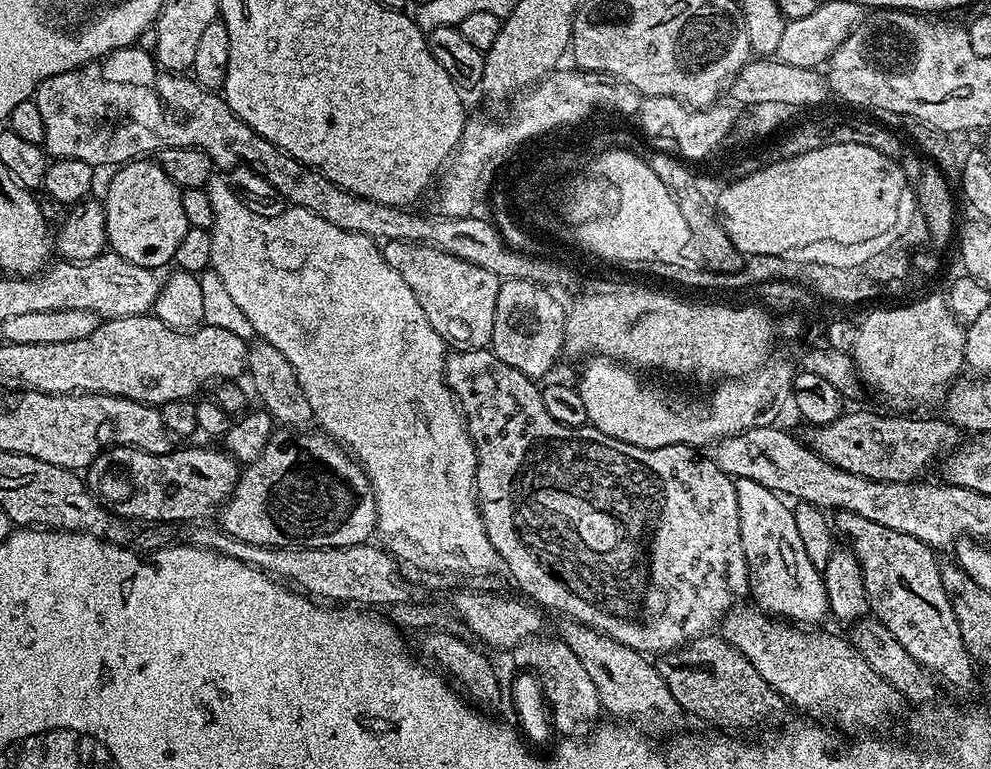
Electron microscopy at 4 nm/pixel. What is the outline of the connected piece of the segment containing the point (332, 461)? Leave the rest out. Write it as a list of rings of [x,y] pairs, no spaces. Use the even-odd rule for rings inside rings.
[[[323,431],[292,434],[289,440],[273,438],[253,464],[241,471],[230,499],[219,509],[218,528],[242,542],[268,548],[348,548],[366,544],[376,532],[376,495],[363,468]]]

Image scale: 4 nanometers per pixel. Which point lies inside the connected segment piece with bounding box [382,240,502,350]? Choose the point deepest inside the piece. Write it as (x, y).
(459, 298)

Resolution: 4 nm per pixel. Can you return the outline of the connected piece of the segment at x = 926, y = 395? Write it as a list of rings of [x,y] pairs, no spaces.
[[[943,295],[928,296],[905,308],[880,308],[877,312],[870,313],[864,321],[859,321],[850,355],[856,363],[861,381],[867,387],[869,384],[874,391],[881,392],[900,404],[924,404],[935,396],[943,397],[953,381],[961,375],[960,368],[965,367],[965,329],[965,325],[948,309],[947,299]]]

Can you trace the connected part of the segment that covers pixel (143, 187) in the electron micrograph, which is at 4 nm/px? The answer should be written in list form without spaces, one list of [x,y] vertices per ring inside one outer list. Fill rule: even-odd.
[[[137,158],[121,164],[115,169],[112,181],[108,184],[108,193],[102,199],[104,217],[106,218],[107,247],[116,252],[126,262],[134,262],[134,266],[160,270],[163,264],[171,265],[176,259],[176,251],[189,228],[186,210],[182,208],[182,189],[160,169],[152,158]]]

